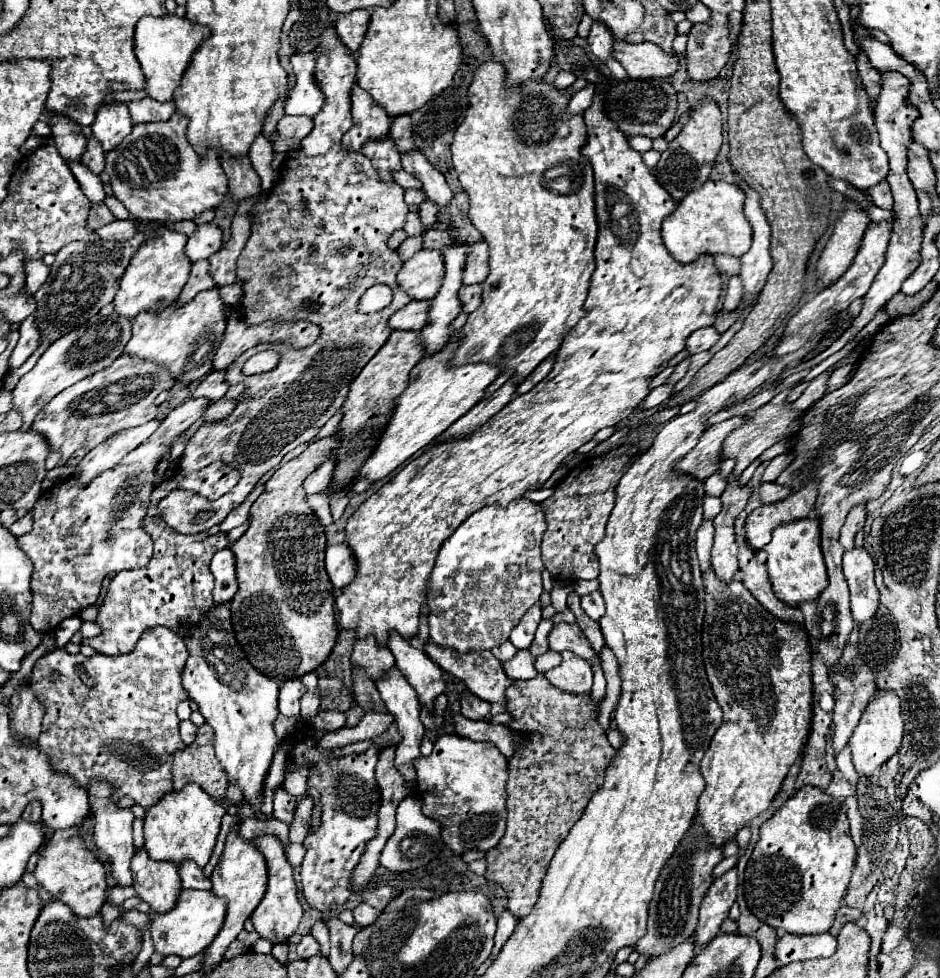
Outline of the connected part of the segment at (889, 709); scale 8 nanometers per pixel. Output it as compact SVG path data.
M877 691L875 697L871 699L871 705L867 705L867 709L863 711L861 721L849 739L853 765L857 773L871 777L873 771L901 747L901 739L903 739L903 719L899 697L895 691Z

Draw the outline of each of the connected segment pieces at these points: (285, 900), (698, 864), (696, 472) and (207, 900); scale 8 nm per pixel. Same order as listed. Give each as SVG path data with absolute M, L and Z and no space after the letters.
M275 835L253 837L251 845L265 857L265 863L267 863L267 893L263 895L263 901L257 905L257 909L251 913L251 921L255 925L255 931L261 937L269 939L271 943L287 941L295 933L295 929L301 921L301 915L303 915L301 903L297 899L297 885L293 879L291 865L287 863L285 853L283 853L283 845Z
M695 821L691 823L689 831L683 837L683 843L677 845L675 853L661 869L661 875L655 883L655 895L649 903L649 923L647 933L637 941L635 949L649 957L665 953L673 945L685 941L693 935L699 917L699 903L713 881L713 869L723 859L723 847L707 849L707 841L699 837L699 829L695 829Z
M731 417L723 423L711 425L699 439L697 447L683 461L679 461L677 469L697 479L707 479L713 473L717 473L721 467L721 447L725 437L735 429L739 429L745 421L747 421L745 417Z
M181 889L177 903L167 913L153 913L147 903L141 903L137 909L151 917L151 939L153 947L161 955L179 955L183 959L201 953L217 935L223 925L227 901L215 897L211 891Z

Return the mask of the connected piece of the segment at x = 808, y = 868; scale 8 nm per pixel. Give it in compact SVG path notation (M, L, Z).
M811 785L799 789L761 825L761 839L747 863L744 893L747 907L759 921L793 935L829 931L845 897L857 847L849 831L843 803Z

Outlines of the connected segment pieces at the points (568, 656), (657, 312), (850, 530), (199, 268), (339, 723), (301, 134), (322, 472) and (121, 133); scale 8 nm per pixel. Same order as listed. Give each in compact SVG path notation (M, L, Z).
M563 651L561 657L563 657L561 665L557 665L555 669L545 673L549 683L567 693L589 695L591 685L593 685L591 665L587 661L575 657L571 651Z
M607 79L597 85L591 107L583 111L587 143L583 145L581 155L591 163L595 173L595 211L599 223L595 245L597 269L585 301L587 313L565 335L553 371L537 387L515 397L491 417L487 425L471 435L423 451L347 519L345 543L353 551L357 575L335 597L335 611L339 627L353 631L357 639L373 635L377 645L385 647L389 633L397 631L405 641L411 641L419 633L419 615L427 597L429 575L443 541L481 507L493 503L507 505L513 499L523 497L529 489L541 489L567 455L591 441L599 429L623 421L651 393L651 377L661 373L669 361L685 349L685 341L695 329L713 325L715 321L721 297L721 275L713 265L713 255L699 255L693 263L683 265L667 251L661 237L661 223L677 205L659 185L653 171L643 163L641 153L629 147L627 137L623 137L607 113L603 113L603 89L609 89Z
M857 505L855 509L849 511L847 521L845 521L843 529L841 529L841 537L839 539L841 539L841 545L843 545L845 551L853 547L853 537L855 537L857 531L863 529L863 523L865 523L865 505Z
M199 261L193 265L193 269L189 273L189 281L179 295L179 303L185 305L185 301L193 301L197 293L213 289L213 287L217 287L217 285L209 275L209 261Z
M321 711L311 723L313 727L321 727L321 729L341 729L345 725L345 715L339 711Z
M285 115L277 123L277 131L279 131L281 137L279 137L279 141L273 143L273 151L287 153L293 145L297 145L301 139L305 139L311 129L313 129L313 121L309 117Z
M335 457L327 459L317 471L313 471L313 473L305 479L305 483L303 483L305 493L307 493L307 495L323 493L323 491L331 485L331 473L333 473L333 471L335 471Z
M115 103L115 105L105 105L103 109L99 109L91 131L93 137L101 143L103 151L111 151L115 149L115 145L119 145L133 129L133 121L129 117L129 109L125 103Z

